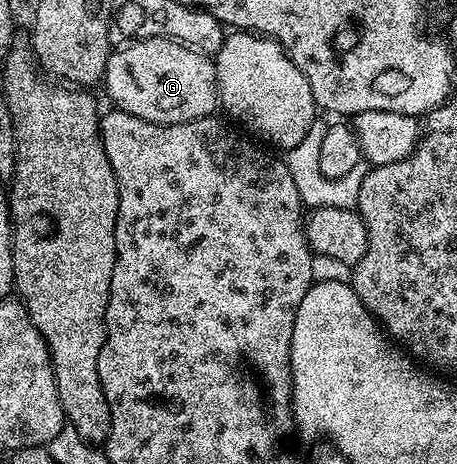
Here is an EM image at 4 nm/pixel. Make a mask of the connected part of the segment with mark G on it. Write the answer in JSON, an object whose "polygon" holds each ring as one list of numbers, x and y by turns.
{"polygon":[[135,39,115,50,106,60,104,88,113,106,119,111,132,113,149,123,183,123,204,119,215,114,218,102,218,78,211,56,195,51,176,39]]}

